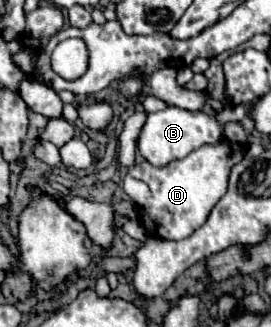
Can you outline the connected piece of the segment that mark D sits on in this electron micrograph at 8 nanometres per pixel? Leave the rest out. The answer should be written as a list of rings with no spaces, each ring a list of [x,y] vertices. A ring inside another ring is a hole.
[[[224,139],[218,145],[204,145],[192,151],[188,157],[168,163],[166,167],[154,167],[148,161],[132,165],[124,175],[122,185],[124,191],[134,199],[144,227],[159,227],[159,237],[178,241],[190,237],[190,233],[194,233],[194,229],[206,221],[210,209],[218,203],[222,193],[226,193],[230,169],[238,161],[242,161],[242,147]]]

